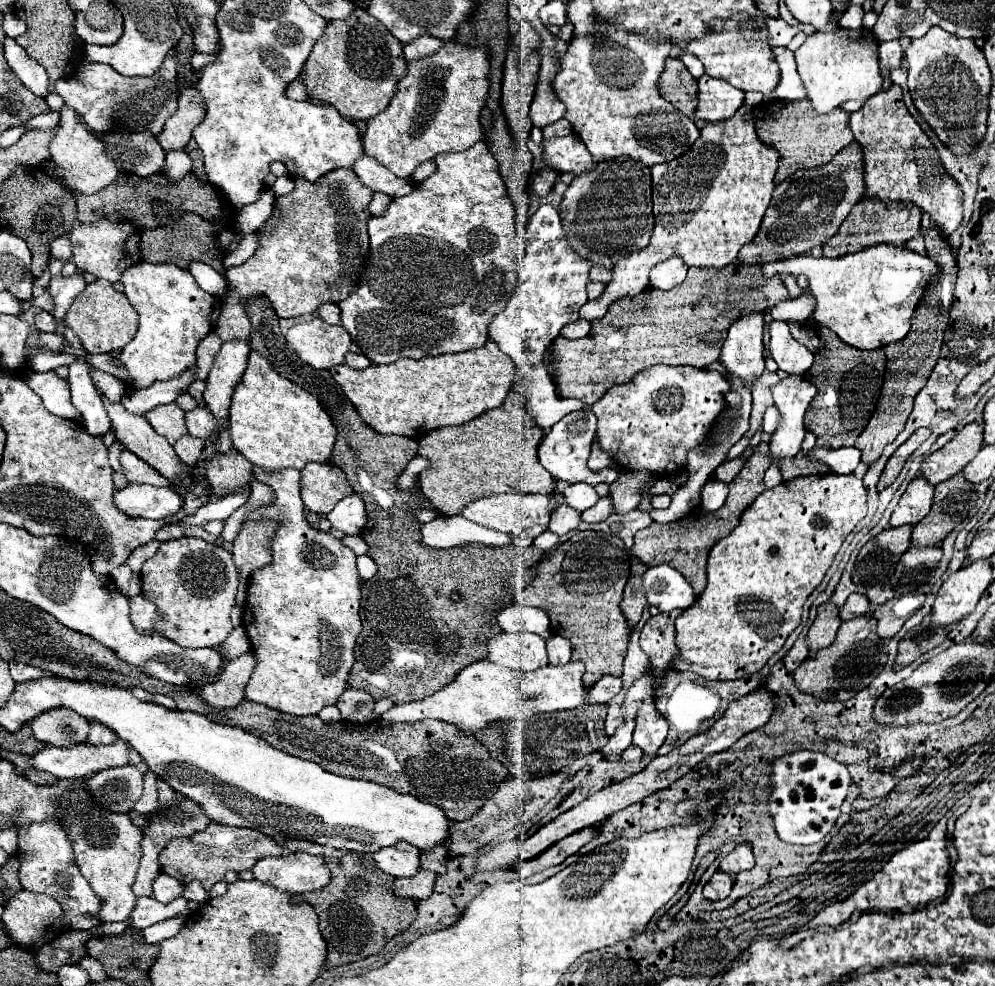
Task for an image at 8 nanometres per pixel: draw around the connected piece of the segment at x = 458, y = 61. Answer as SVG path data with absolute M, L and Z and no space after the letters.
M446 41L436 55L428 59L420 59L420 63L408 63L408 73L400 81L398 91L392 97L388 109L368 121L368 129L364 133L366 155L382 163L396 177L408 179L412 177L412 173L420 163L434 159L438 153L464 151L472 147L476 141L482 139L478 115L484 107L484 99L488 93L488 71L490 71L490 63L484 47L470 49L470 47L462 47L456 41Z

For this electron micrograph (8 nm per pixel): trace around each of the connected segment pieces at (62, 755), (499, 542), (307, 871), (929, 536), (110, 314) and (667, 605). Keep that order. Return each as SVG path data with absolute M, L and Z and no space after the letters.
M116 739L110 745L90 745L90 743L78 743L74 747L44 747L44 751L36 753L32 757L32 765L36 769L48 771L60 779L74 779L74 777L92 777L104 769L112 769L112 767L126 767L128 765L128 755L130 755L130 745L124 739Z
M462 515L454 517L436 517L430 523L422 525L422 541L434 549L448 549L464 543L482 543L490 547L502 547L512 543L512 539L504 533L492 531L488 527L480 527Z
M302 851L280 857L264 857L252 867L252 873L258 881L290 893L318 891L330 881L330 869L324 857Z
M960 473L936 485L930 513L920 523L914 525L912 545L914 547L940 545L944 537L968 517L970 509L974 507L974 501L976 501L974 487L966 483Z
M96 279L74 299L66 313L64 325L78 335L86 353L118 353L132 341L138 329L138 315L124 293L116 291L112 283Z
M670 565L648 567L642 579L642 591L648 605L662 613L672 609L688 609L696 601L690 583Z

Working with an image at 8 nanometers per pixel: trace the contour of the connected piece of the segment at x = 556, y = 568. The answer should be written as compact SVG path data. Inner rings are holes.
M580 531L536 565L534 579L514 595L516 603L534 605L548 613L552 633L572 643L572 661L586 665L582 683L594 685L602 675L622 675L630 631L618 607L630 573L630 551L622 539L602 531Z

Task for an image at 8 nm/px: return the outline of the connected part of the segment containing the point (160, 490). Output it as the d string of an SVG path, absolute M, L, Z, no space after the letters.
M126 485L114 491L114 503L128 517L168 519L182 511L182 497L170 487Z

